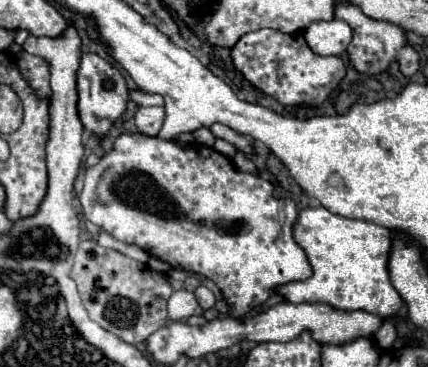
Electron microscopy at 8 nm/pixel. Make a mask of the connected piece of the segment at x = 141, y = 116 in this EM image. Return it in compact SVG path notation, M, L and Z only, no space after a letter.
M138 107L134 115L136 127L145 135L158 135L164 123L164 107Z

